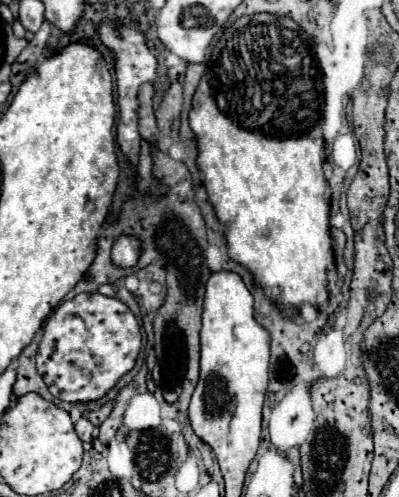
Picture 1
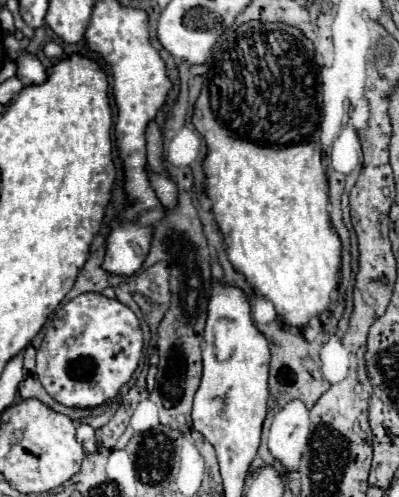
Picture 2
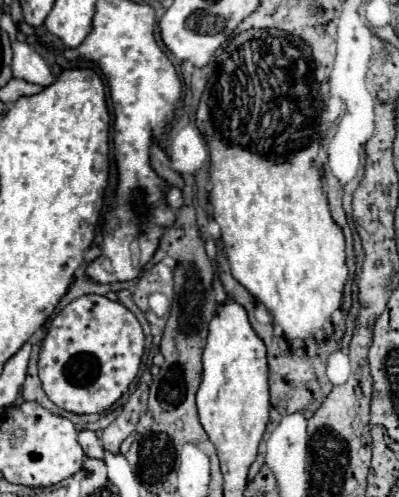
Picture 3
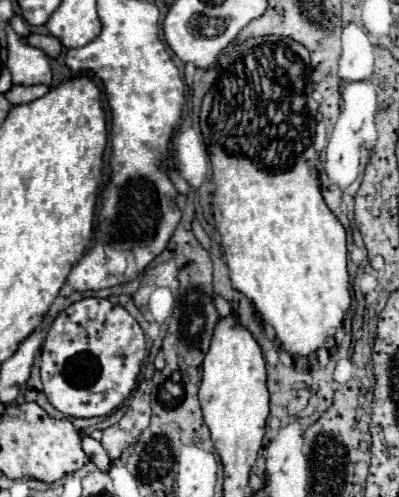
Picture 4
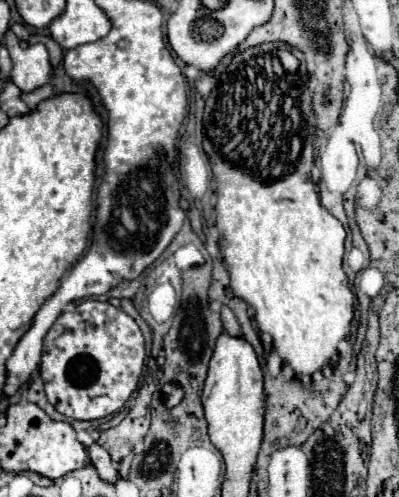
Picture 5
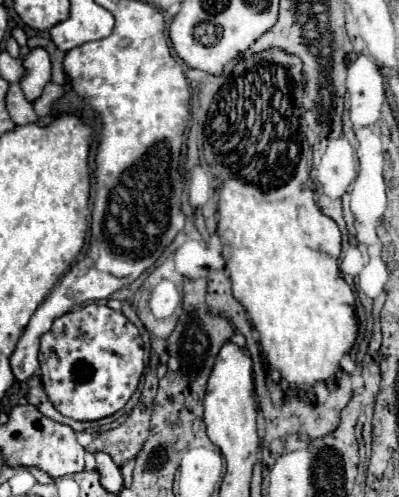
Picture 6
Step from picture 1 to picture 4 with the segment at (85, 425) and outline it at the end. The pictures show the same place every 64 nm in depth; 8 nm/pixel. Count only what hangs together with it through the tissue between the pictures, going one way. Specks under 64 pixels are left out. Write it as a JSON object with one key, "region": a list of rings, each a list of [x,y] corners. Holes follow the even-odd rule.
{"region":[[[84,436],[82,438],[82,448],[84,452],[88,454],[88,458],[102,470],[102,472],[108,472],[110,470],[110,458],[108,458],[108,452],[104,452],[102,444],[90,436]]]}

